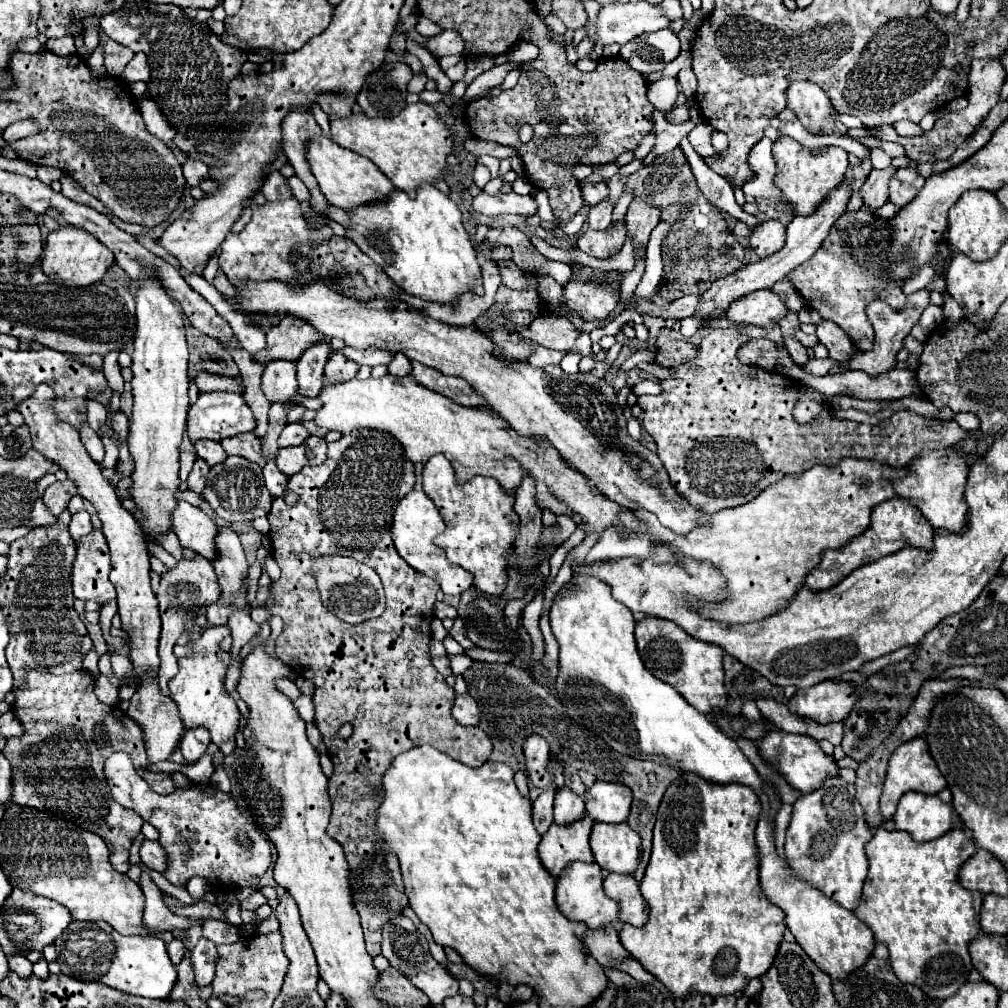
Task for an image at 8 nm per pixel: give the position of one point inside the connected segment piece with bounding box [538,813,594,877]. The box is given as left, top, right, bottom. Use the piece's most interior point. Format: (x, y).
(561, 845)

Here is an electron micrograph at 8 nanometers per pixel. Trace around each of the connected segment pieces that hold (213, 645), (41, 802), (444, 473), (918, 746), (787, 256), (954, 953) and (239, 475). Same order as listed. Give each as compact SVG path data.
M218 625L218 627L206 629L198 641L190 643L190 647L194 649L194 655L186 659L178 659L180 671L170 681L170 693L180 711L180 719L184 719L184 729L206 727L210 731L212 743L216 743L224 755L232 755L236 749L240 711L236 707L236 701L224 689L226 669L230 665L230 653L220 651L218 645L226 635L230 635L228 625Z
M30 671L26 685L14 689L14 695L14 715L26 729L26 735L8 739L2 751L14 767L14 803L48 811L94 831L108 843L112 867L118 873L126 873L130 869L128 851L144 821L136 811L118 805L110 797L110 787L102 771L104 761L116 751L128 753L138 775L160 795L168 795L176 789L172 775L142 769L148 757L140 727L118 707L104 705L96 699L94 677L88 671L70 675Z
M434 455L424 463L424 493L434 501L444 519L446 531L434 539L444 549L448 561L474 575L476 593L500 597L508 583L506 555L514 547L518 535L518 515L514 511L514 495L506 493L496 479L474 477L468 483L456 483L454 469L444 455Z
M916 737L912 741L902 743L892 755L890 755L890 763L888 763L888 775L884 781L884 791L880 797L880 811L884 815L884 819L890 819L896 811L896 803L898 799L906 793L906 791L920 791L926 795L936 795L938 791L942 791L946 787L946 779L942 777L942 773L936 767L936 761L932 759L930 751L928 751L928 743L924 741L924 737Z
M844 181L836 191L832 191L828 195L828 199L816 209L816 213L812 213L812 215L796 215L792 219L792 223L788 225L786 245L778 253L774 253L774 255L770 255L766 259L758 259L754 263L748 263L744 269L736 271L734 275L730 275L726 279L718 279L716 283L712 283L712 287L700 297L696 315L700 319L704 319L704 323L710 323L716 317L722 317L732 301L736 301L736 299L740 299L740 297L744 297L744 295L748 295L748 293L752 293L756 289L770 289L776 281L786 277L788 271L792 271L796 265L808 261L818 251L820 243L828 237L828 231L836 223L836 219L846 211L846 203L848 203L850 195L852 195L852 191L850 191L848 183Z
M884 827L876 829L872 837L874 839L866 843L868 895L864 895L858 909L854 909L854 915L872 929L876 941L888 945L892 969L902 983L914 983L930 999L942 1001L954 995L968 981L972 971L968 945L976 935L980 935L978 915L982 893L968 891L958 883L958 871L962 863L976 853L976 845L962 829L952 829L944 837L926 843L914 841L906 831L886 831Z
M228 457L224 463L214 465L208 475L208 485L202 493L202 497L208 501L212 511L224 519L226 523L236 523L236 521L252 521L256 517L266 517L274 497L268 493L264 479L262 479L262 469L256 463L250 463L242 457Z

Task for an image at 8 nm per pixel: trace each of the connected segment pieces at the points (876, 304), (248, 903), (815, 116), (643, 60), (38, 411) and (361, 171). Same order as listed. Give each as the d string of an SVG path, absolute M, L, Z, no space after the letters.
M926 289L922 291L916 291L912 295L908 295L906 299L906 307L896 311L892 309L888 303L884 301L872 301L868 307L866 307L866 315L870 319L870 323L874 325L874 331L876 331L876 343L874 343L874 349L872 351L866 351L866 353L858 353L854 355L850 361L846 361L846 365L850 367L850 370L864 371L872 377L880 375L880 373L888 373L890 369L894 369L896 365L896 355L898 351L904 347L904 337L910 333L910 329L918 323L922 311L930 305L930 293Z
M256 891L256 893L252 893L248 899L244 899L242 903L240 903L240 909L250 909L250 911L256 911L260 905L264 905L264 903L268 903L268 899L260 893L260 891Z
M794 81L788 87L788 107L796 113L796 117L802 121L802 125L806 127L808 133L812 135L822 135L822 129L828 125L828 121L832 119L832 103L828 99L828 95L812 81Z
M670 29L640 35L622 45L620 49L620 57L626 59L630 67L642 75L662 71L678 55L680 55L680 39Z
M40 385L36 389L34 397L30 397L18 405L18 411L26 419L34 449L40 451L46 459L52 459L52 463L56 463L60 469L64 469L68 473L68 479L72 479L76 483L78 495L82 499L90 501L98 511L98 517L102 521L102 531L104 531L108 545L110 545L110 557L112 557L110 581L118 593L118 597L116 597L118 599L118 615L122 619L122 629L130 637L128 659L132 661L132 667L134 667L132 683L140 685L140 679L144 679L144 675L152 675L156 679L158 667L160 667L160 657L158 657L160 611L158 611L158 599L154 597L154 593L150 589L150 563L148 563L148 551L144 545L144 535L140 533L136 519L118 501L114 487L110 487L108 481L102 477L100 465L96 465L90 459L90 455L86 453L78 431L72 425L58 421L54 409L52 409L52 401L54 401L54 391L48 385Z
M324 135L320 139L310 141L308 163L324 197L334 207L340 207L344 211L352 211L352 207L360 207L362 203L378 203L380 199L388 199L388 193L394 191L392 181L384 173L380 173L380 169L372 161L348 149L342 149Z

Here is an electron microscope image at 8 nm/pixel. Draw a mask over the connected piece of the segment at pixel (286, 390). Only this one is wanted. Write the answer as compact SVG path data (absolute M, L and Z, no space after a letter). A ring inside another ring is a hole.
M284 359L272 361L266 365L262 375L262 391L270 403L284 403L296 395L296 363Z

